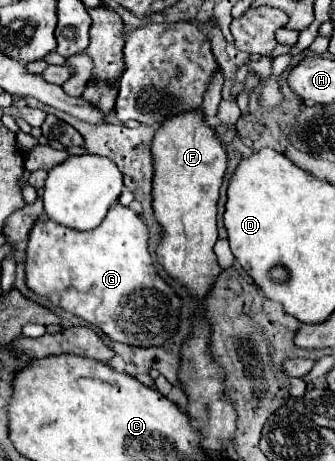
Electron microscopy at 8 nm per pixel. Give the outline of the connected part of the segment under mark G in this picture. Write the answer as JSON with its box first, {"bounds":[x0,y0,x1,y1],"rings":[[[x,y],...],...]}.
{"bounds":[25,203,183,347],"rings":[[[119,203],[109,209],[105,219],[93,231],[75,231],[55,221],[49,221],[47,217],[41,217],[29,233],[25,261],[27,285],[35,293],[49,297],[59,307],[99,327],[113,341],[127,343],[133,347],[161,347],[179,329],[179,309],[183,301],[157,273],[147,243],[149,227],[131,207],[123,207]]]}

